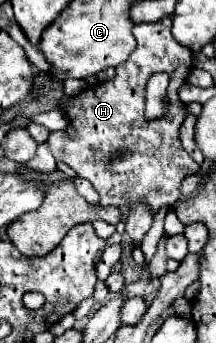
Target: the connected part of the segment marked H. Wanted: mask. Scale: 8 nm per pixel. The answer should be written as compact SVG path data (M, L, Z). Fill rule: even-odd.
M162 18L162 22L154 24L136 24L134 38L138 46L126 62L116 66L116 76L68 100L64 112L76 128L76 138L68 138L66 132L52 132L48 138L54 158L66 162L80 178L90 180L100 194L102 206L122 208L146 202L156 214L162 206L174 206L180 200L180 184L186 176L200 172L200 166L188 156L178 138L186 110L176 92L192 68L192 52L174 42L170 28L170 18ZM156 72L170 74L168 112L162 118L146 120L146 82ZM118 152L122 152L120 160L106 164L106 154Z

